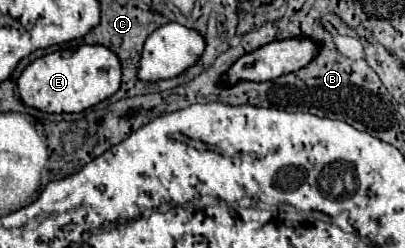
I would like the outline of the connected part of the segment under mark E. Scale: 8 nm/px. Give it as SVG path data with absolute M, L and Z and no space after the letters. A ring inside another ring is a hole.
M81 45L71 57L63 57L61 51L55 51L51 55L35 59L21 73L21 77L17 81L17 91L23 99L23 103L29 107L35 107L35 109L41 109L47 113L77 113L77 111L83 111L87 107L97 105L103 99L117 93L119 85L121 85L121 61L119 61L119 57L103 45Z

